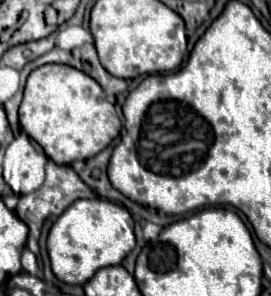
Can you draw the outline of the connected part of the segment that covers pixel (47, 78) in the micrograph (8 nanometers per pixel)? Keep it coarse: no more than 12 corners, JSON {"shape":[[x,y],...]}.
{"shape":[[31,71],[23,131],[61,165],[97,155],[121,129],[87,73]]}

